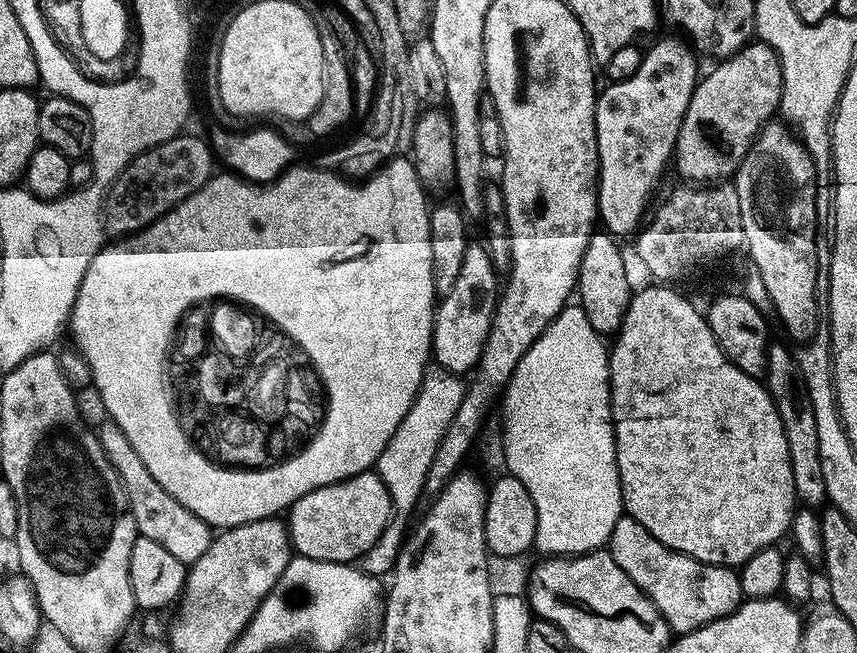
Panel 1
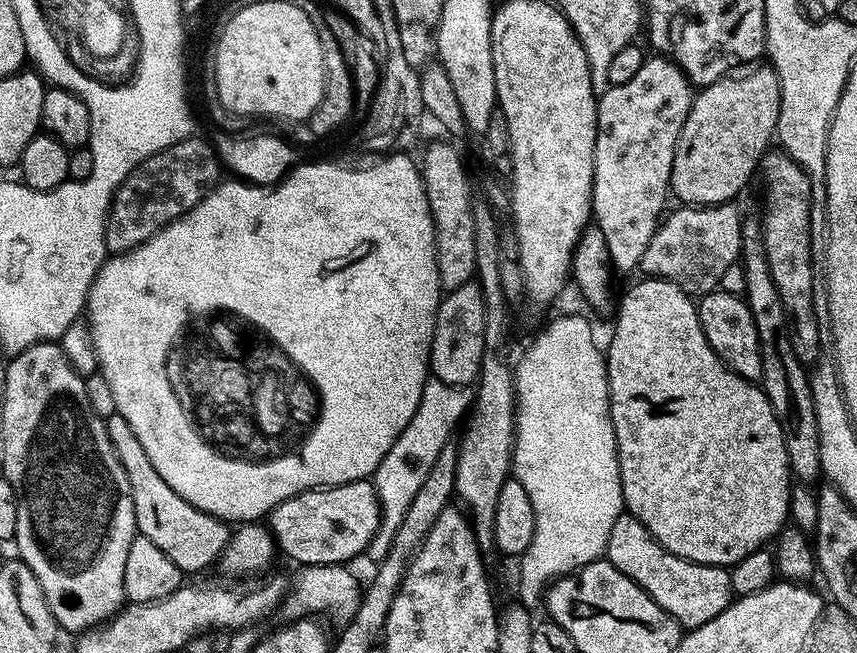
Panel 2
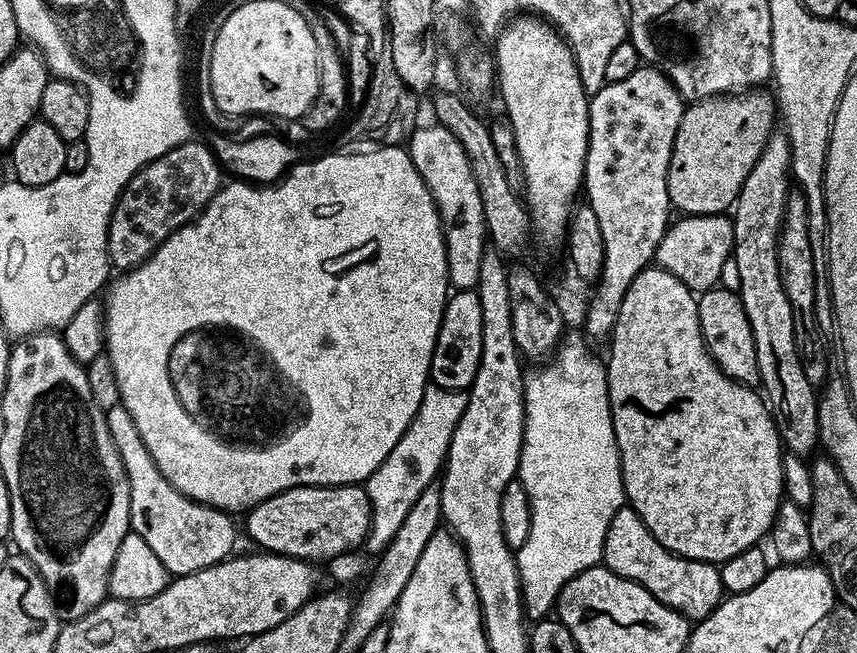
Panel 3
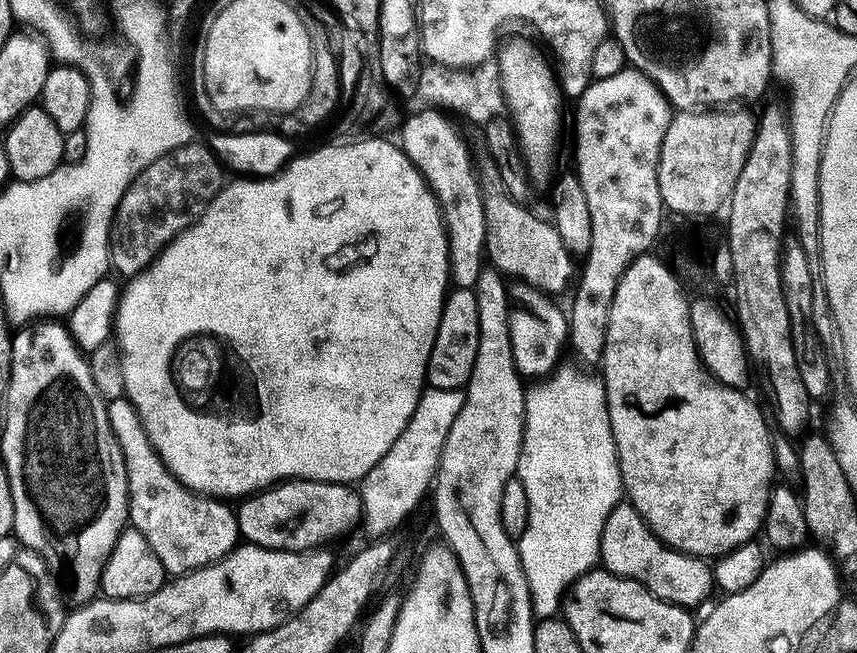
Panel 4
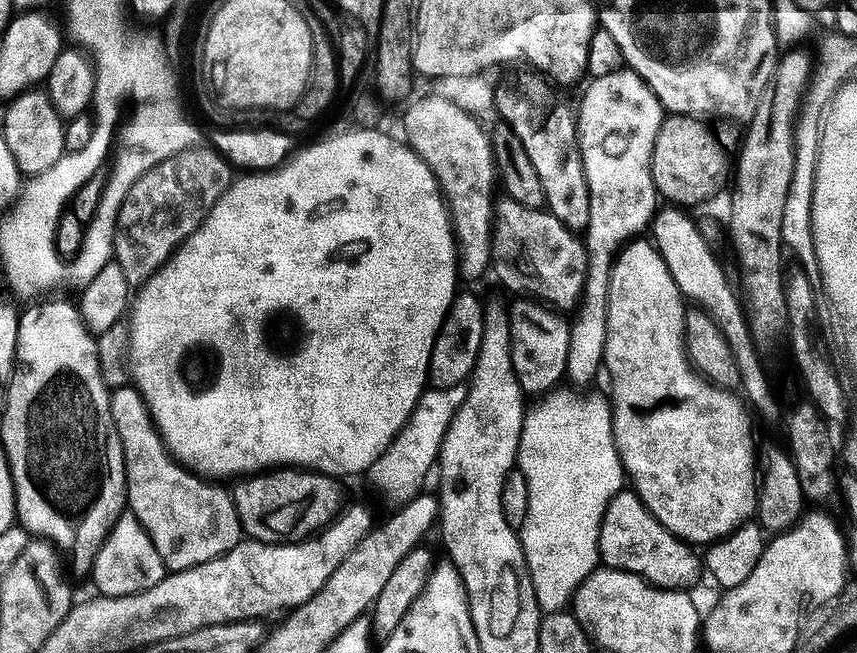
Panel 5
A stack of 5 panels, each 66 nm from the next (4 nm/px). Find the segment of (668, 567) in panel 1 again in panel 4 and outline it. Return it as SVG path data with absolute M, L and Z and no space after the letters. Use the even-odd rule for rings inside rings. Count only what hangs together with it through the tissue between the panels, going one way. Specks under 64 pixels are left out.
M621 502L610 510L610 518L606 518L600 539L599 563L615 576L637 580L660 600L669 600L681 606L702 603L708 591L714 588L714 572L709 561L699 556L689 556L679 548L668 547L641 518L640 511L631 502Z

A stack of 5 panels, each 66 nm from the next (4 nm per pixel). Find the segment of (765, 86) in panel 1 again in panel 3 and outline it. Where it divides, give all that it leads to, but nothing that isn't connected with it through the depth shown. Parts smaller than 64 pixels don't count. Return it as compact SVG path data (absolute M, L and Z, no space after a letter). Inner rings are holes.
M764 90L708 97L685 109L667 168L667 194L675 209L685 215L721 215L735 205L742 182L761 156L776 120L775 99Z

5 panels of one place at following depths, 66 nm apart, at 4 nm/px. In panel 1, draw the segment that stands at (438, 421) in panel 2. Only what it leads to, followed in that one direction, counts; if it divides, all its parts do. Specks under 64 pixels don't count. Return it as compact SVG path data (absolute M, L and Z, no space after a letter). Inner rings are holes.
M425 371L420 380L420 389L416 392L415 402L393 430L388 444L385 445L374 465L374 470L382 478L390 498L398 502L399 515L400 512L404 516L410 515L412 507L419 502L420 491L423 493L426 488L428 471L434 462L434 454L464 397L466 384L457 373L432 371Z

